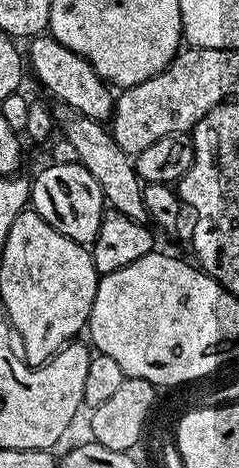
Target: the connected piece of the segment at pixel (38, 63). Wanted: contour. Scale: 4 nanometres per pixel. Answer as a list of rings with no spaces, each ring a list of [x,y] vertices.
[[[36,36],[30,39],[25,58],[29,63],[29,70],[35,73],[40,84],[55,98],[73,108],[74,113],[85,116],[98,123],[110,121],[114,110],[114,93],[97,76],[97,72],[87,60],[77,56],[69,48],[65,48],[55,38],[50,36]]]

